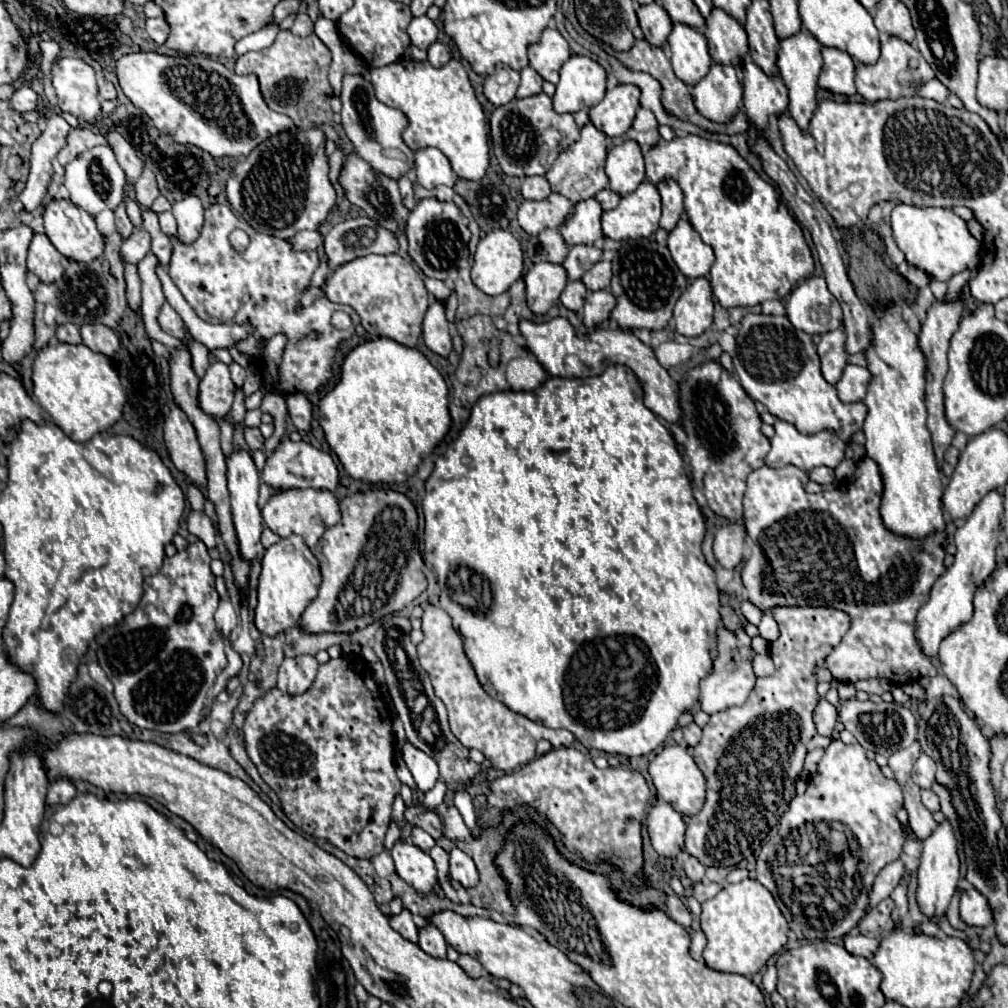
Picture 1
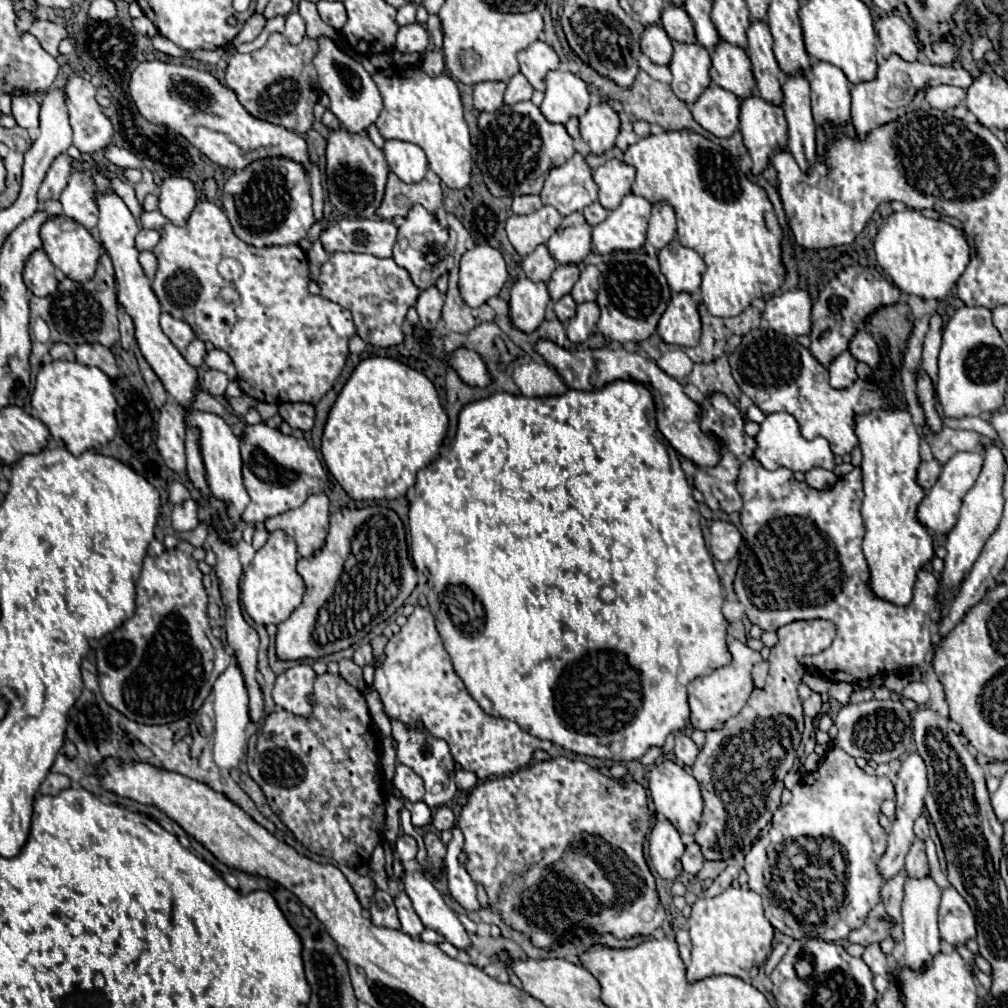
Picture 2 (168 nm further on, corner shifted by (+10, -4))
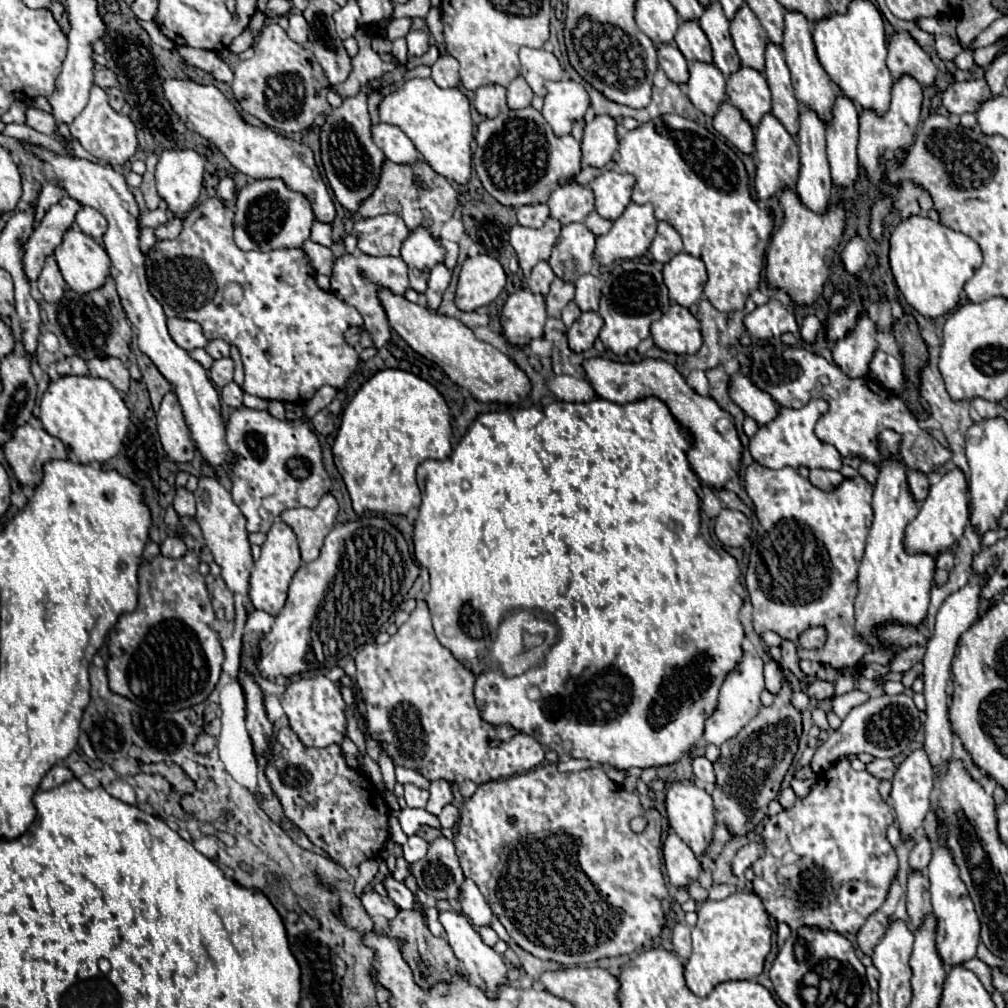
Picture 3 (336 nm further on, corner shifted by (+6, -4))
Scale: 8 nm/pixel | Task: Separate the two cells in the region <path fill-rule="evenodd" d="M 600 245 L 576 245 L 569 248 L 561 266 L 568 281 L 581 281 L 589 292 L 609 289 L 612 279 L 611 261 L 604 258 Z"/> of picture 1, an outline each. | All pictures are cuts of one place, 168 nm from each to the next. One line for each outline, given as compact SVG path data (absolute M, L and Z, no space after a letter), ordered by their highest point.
M576 245L569 248L568 254L561 266L564 268L568 281L581 281L583 274L594 264L604 259L600 245Z
M604 258L583 274L581 282L589 292L609 289L612 279L611 261Z

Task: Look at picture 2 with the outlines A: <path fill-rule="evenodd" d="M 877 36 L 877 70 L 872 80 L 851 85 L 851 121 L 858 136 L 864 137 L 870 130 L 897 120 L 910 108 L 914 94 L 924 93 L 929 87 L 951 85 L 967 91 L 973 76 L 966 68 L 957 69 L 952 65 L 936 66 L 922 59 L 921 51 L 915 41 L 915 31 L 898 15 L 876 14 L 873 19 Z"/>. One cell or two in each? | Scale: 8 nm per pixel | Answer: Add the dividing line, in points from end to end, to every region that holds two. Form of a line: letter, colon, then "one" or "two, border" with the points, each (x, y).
A: two, border (921, 58), (907, 61), (897, 53), (891, 53), (880, 60)

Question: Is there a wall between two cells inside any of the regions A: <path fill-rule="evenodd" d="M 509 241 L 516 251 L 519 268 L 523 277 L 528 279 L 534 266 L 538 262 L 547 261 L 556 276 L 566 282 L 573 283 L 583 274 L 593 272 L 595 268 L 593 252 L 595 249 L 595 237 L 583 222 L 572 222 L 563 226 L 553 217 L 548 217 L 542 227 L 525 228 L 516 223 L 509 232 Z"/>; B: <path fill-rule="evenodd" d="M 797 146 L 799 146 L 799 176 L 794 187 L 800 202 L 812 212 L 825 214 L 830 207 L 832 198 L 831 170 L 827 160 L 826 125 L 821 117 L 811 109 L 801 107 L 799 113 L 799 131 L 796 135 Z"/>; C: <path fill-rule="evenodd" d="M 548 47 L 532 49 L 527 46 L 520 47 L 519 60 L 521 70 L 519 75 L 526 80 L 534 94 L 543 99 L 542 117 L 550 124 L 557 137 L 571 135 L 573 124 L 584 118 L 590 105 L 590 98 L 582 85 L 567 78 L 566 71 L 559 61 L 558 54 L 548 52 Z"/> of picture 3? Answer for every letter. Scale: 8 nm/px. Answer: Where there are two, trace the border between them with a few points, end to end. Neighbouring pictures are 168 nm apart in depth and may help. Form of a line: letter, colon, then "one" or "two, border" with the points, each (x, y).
A: two, border (563, 227), (554, 244), (547, 261)
B: one
C: two, border (566, 78), (548, 80), (544, 84), (544, 97)

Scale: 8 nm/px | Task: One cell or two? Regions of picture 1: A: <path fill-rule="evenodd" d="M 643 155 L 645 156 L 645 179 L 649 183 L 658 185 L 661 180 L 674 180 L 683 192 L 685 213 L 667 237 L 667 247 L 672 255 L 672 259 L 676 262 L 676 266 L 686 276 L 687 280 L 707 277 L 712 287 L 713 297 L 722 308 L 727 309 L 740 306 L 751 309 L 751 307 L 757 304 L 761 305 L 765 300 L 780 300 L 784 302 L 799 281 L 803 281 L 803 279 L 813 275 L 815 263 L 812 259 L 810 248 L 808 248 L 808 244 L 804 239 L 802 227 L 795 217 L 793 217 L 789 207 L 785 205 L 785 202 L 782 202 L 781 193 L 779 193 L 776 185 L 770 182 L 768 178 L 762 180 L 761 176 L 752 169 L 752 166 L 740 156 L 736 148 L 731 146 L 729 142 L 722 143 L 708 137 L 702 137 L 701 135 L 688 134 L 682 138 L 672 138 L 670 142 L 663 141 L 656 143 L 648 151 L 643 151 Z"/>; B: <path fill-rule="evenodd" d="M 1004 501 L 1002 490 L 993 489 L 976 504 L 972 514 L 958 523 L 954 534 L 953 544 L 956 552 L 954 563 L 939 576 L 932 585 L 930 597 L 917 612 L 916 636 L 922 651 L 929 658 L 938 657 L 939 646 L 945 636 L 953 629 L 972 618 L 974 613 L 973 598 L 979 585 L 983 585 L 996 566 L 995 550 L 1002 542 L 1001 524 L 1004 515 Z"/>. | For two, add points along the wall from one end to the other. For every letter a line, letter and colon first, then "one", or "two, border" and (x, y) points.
A: two, border (685, 214), (691, 227), (713, 251), (714, 260), (709, 269), (708, 277)
B: one

